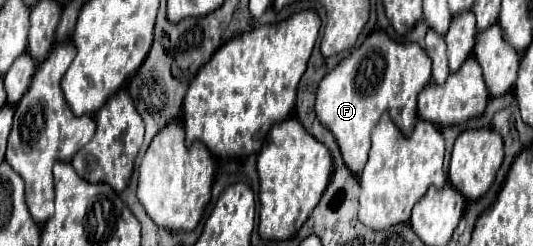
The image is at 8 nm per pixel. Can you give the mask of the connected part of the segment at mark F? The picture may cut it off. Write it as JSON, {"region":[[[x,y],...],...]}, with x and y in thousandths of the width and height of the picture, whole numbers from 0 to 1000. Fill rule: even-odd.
{"region":[[[720,126],[694,134],[687,167],[672,199],[660,207],[657,232],[642,240],[630,264],[630,280],[608,305],[608,321],[597,346],[597,378],[593,378],[593,467],[600,500],[612,508],[630,549],[642,638],[664,711],[672,711],[679,679],[687,671],[690,614],[694,614],[694,541],[702,508],[709,500],[713,467],[720,451],[732,451],[732,467],[739,476],[739,500],[750,524],[769,533],[780,500],[780,394],[788,362],[803,337],[807,337],[807,240],[799,207],[792,207],[780,175],[735,167]]]}

